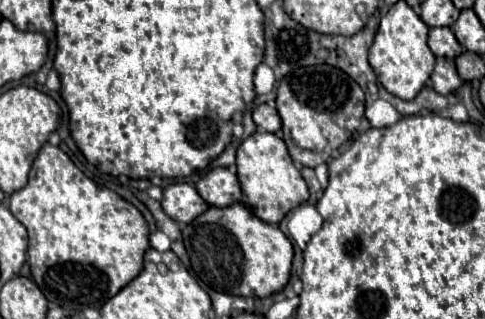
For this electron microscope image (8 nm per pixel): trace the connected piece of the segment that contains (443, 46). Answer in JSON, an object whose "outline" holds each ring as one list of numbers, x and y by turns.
{"outline":[[434,27,430,29,430,37,428,37,428,47,436,57,458,57,462,53,460,43,456,41,454,33,450,31,450,27]]}

